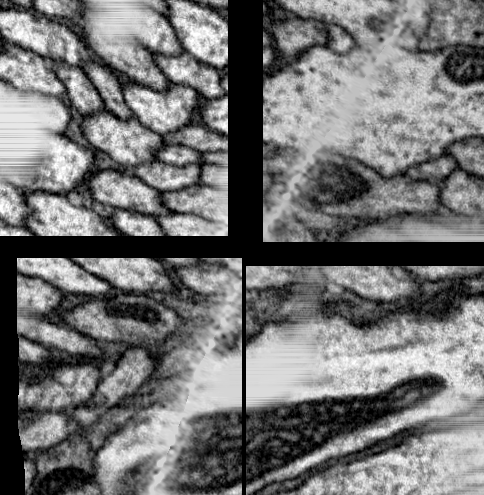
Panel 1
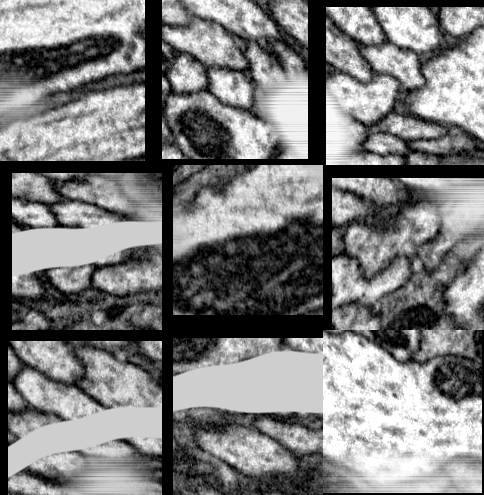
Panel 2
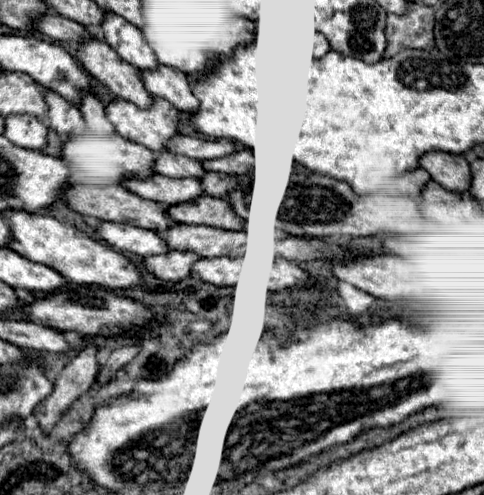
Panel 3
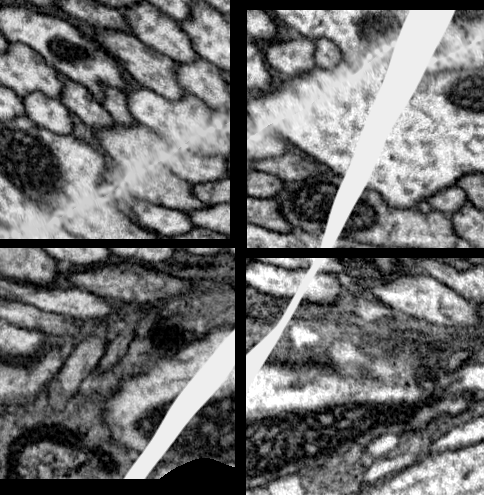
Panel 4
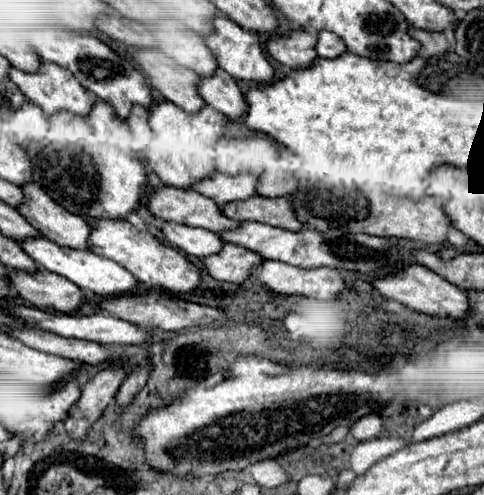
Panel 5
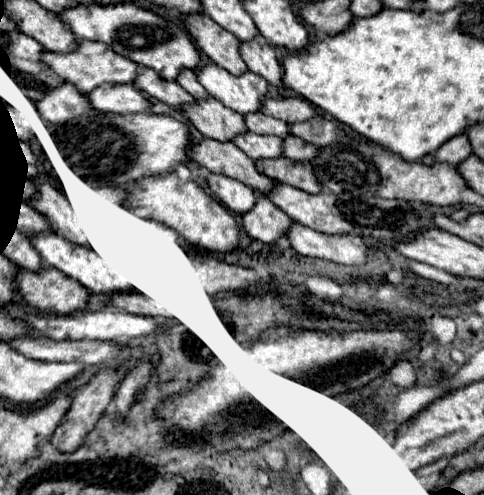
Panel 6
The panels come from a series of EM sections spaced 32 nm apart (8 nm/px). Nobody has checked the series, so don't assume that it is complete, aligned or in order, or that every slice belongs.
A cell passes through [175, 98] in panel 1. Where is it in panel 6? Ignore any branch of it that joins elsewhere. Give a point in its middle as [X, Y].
[240, 95]

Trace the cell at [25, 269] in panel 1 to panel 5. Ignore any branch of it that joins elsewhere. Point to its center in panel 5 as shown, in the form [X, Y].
[102, 277]

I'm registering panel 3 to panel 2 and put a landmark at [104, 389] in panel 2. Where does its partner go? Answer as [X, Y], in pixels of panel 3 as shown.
[27, 245]

